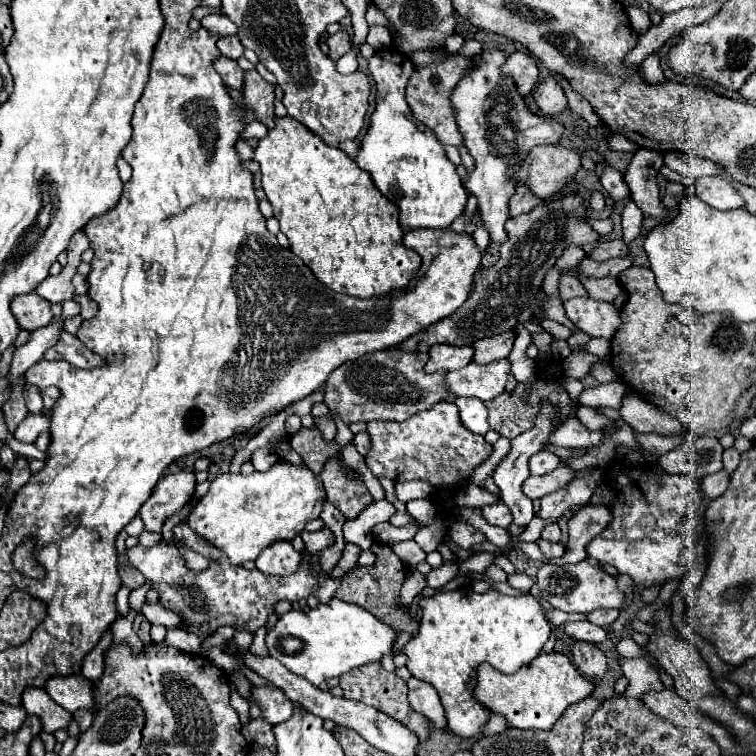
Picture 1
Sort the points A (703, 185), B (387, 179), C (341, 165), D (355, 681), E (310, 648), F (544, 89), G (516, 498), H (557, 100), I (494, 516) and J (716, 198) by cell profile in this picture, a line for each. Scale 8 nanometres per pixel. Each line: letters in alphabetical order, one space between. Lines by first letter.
A J
B
C
D
E
F H
G
I

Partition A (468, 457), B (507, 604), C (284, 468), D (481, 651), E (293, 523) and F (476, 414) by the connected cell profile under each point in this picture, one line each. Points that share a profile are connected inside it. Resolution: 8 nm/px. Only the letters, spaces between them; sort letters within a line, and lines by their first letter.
A
B D
C E
F

